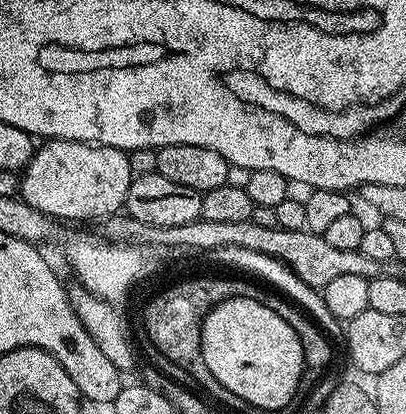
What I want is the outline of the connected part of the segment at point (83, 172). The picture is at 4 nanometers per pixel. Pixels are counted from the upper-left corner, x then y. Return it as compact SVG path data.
M50 139L42 142L33 152L33 157L19 175L19 195L31 209L51 215L58 221L64 219L98 219L104 221L120 212L125 206L127 189L135 178L128 154L114 147L103 147L96 143Z

